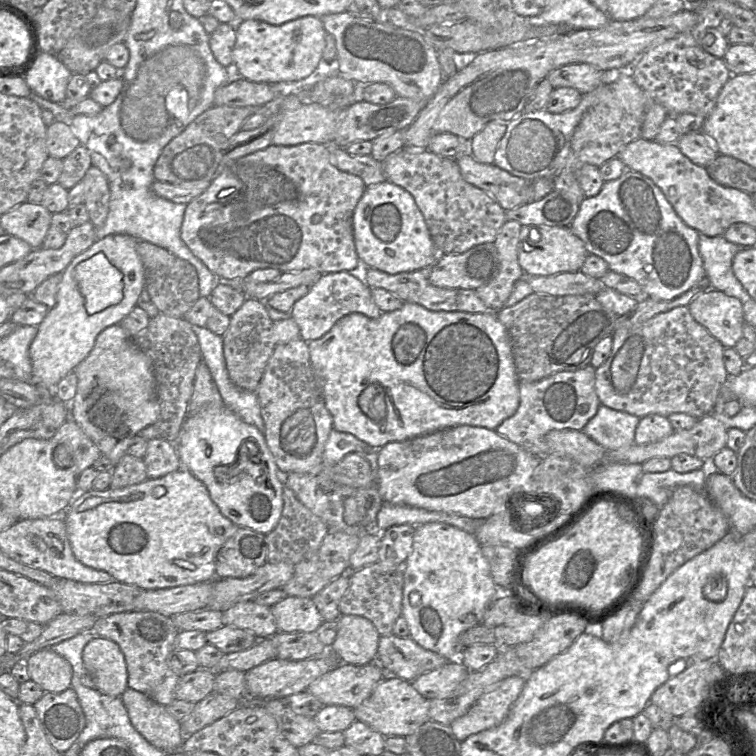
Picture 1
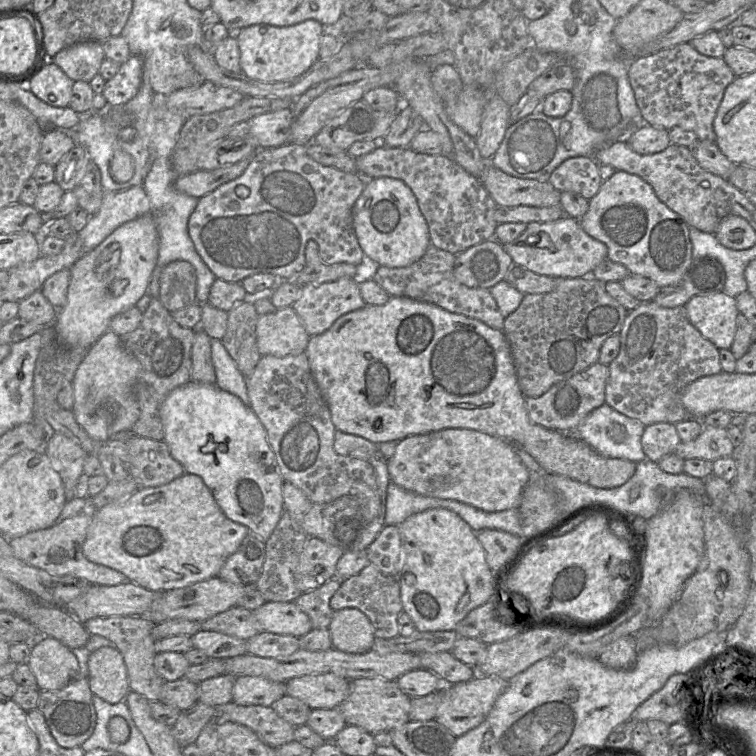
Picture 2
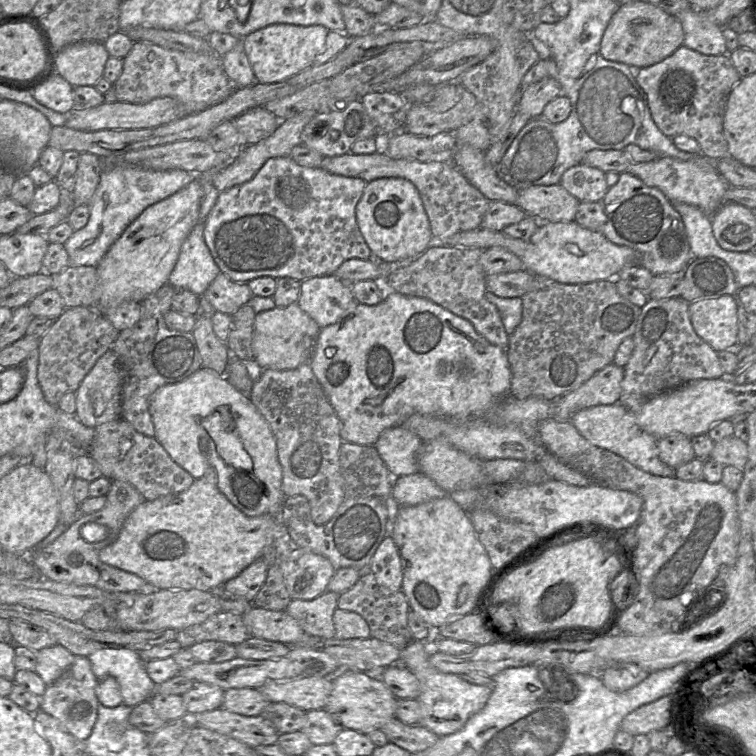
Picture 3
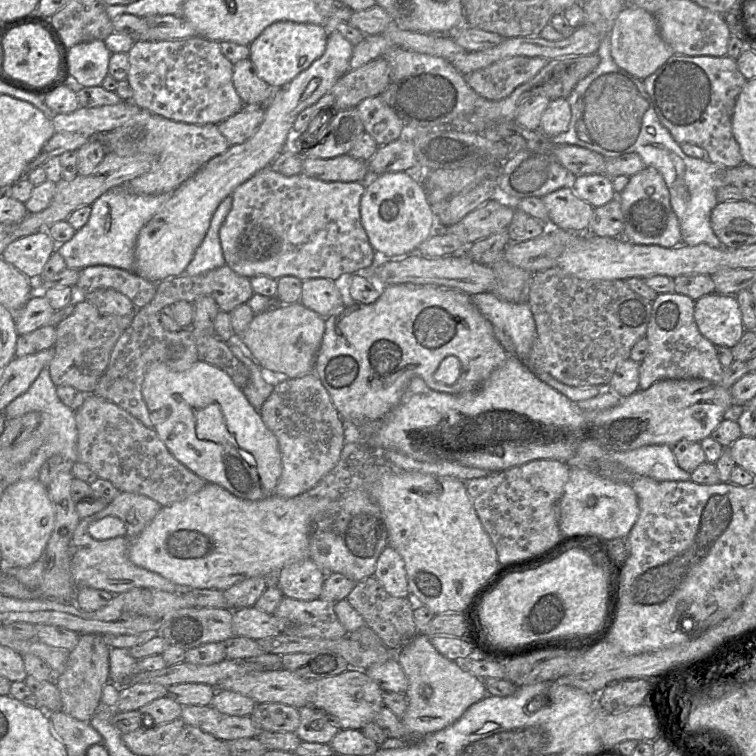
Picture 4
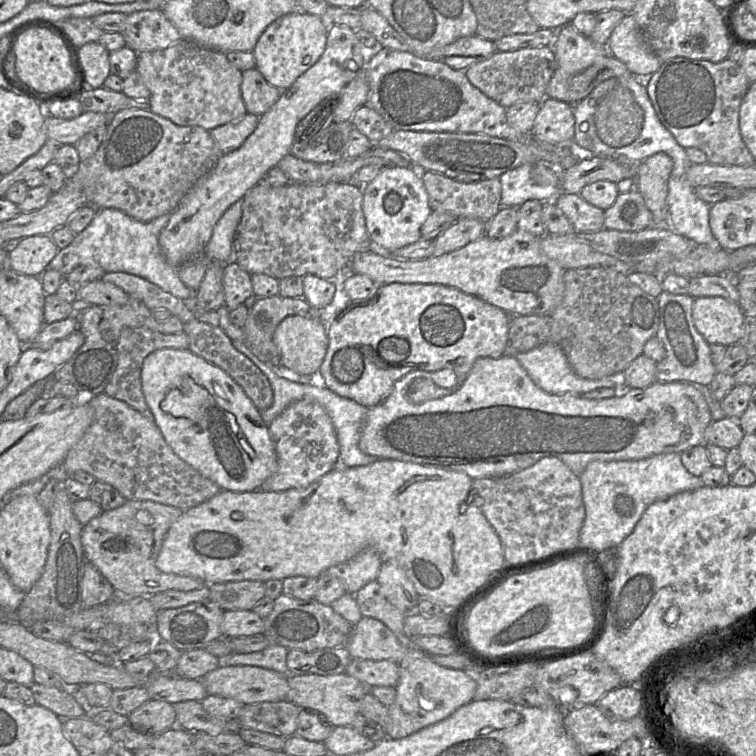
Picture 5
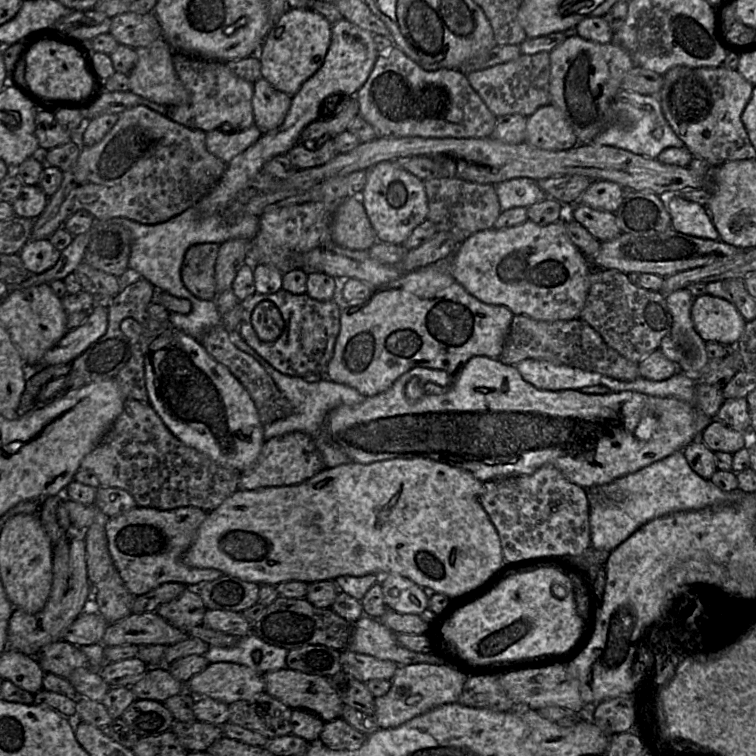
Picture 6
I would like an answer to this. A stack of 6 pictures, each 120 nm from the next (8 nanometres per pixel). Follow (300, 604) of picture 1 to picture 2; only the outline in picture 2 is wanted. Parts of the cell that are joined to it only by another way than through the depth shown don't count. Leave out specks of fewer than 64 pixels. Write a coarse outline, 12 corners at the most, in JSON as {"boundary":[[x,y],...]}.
{"boundary":[[295,601],[252,611],[262,631],[302,637],[312,629]]}

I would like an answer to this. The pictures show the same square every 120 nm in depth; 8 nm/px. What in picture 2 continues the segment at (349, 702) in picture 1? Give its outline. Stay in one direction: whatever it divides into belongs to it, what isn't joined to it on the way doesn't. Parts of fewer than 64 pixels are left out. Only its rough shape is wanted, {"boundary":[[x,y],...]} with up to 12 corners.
{"boundary":[[334,673],[290,679],[286,694],[313,709],[337,708],[350,680]]}

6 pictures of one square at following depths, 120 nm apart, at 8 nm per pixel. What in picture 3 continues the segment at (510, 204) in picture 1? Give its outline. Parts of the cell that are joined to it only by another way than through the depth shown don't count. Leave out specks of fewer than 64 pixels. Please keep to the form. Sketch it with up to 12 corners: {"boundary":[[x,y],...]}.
{"boundary":[[560,184],[518,191],[541,222],[573,222],[579,205]]}

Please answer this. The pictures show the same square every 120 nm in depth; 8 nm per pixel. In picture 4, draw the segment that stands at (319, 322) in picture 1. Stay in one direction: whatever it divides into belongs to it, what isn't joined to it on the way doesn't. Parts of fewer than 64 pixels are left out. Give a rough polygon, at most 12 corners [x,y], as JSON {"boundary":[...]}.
{"boundary":[[329,279],[303,280],[300,303],[322,317],[344,307]]}

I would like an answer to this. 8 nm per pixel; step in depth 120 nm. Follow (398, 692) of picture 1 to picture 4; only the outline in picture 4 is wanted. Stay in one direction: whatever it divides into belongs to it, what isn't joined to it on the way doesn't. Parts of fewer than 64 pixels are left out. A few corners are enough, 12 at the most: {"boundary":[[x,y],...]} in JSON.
{"boundary":[[365,670],[314,681],[310,705],[362,730],[384,706]]}

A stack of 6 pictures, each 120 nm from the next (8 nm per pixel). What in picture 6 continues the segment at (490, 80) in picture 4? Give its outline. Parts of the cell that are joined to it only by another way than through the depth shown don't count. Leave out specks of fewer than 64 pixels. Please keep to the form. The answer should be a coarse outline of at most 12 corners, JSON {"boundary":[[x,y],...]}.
{"boundary":[[549,52],[467,74],[496,117],[549,104]]}

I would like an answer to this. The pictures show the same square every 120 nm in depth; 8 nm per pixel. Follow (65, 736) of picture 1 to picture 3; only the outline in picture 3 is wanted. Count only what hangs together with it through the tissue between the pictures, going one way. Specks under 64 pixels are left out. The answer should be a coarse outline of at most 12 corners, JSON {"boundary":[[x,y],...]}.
{"boundary":[[86,656],[41,697],[41,711],[87,740],[98,717],[99,679]]}

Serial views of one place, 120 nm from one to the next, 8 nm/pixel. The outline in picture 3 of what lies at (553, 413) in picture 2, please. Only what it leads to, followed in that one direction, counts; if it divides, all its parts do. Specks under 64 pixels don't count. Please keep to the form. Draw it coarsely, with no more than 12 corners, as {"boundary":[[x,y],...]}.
{"boundary":[[605,366],[550,400],[552,418],[617,403],[623,367]]}

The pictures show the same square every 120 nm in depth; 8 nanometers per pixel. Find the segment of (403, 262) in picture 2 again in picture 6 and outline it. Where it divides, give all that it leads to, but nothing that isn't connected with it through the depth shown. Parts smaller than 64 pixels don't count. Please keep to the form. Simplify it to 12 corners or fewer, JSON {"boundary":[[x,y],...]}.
{"boundary":[[393,161],[359,194],[379,242],[401,245],[428,214],[424,182]]}

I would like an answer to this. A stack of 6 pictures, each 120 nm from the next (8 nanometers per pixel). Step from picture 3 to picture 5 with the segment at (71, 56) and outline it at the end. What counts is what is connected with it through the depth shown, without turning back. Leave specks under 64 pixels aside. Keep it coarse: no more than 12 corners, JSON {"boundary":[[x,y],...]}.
{"boundary":[[99,42],[78,49],[88,89],[103,87],[110,53]]}

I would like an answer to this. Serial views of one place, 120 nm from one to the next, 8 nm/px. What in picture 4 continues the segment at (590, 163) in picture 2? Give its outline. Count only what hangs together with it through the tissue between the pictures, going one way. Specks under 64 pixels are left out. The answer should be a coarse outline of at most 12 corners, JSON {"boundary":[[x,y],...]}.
{"boundary":[[604,174],[573,177],[571,189],[597,208],[616,197]]}

